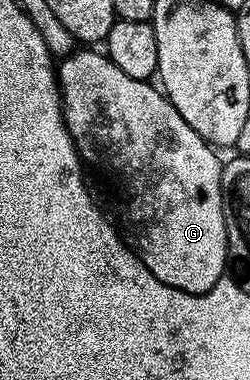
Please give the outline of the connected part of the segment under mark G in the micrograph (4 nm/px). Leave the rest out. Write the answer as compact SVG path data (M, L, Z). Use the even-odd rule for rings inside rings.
M76 49L58 63L57 81L59 83L59 96L63 103L63 123L67 125L67 131L71 133L71 138L75 142L75 149L79 151L80 159L84 163L100 162L105 169L111 170L112 176L115 177L115 182L119 185L119 194L123 197L123 222L127 225L128 234L126 234L126 237L129 239L135 254L145 264L145 268L149 268L149 272L153 272L153 276L157 276L157 280L161 280L161 284L184 290L190 294L203 294L219 283L219 279L224 277L229 266L227 260L227 229L225 228L225 216L223 215L223 189L221 188L224 163L219 162L218 156L215 155L218 154L216 147L203 141L200 134L193 132L193 128L189 128L189 124L185 124L181 112L177 112L177 108L173 108L173 104L167 99L162 89L155 87L154 90L150 81L142 82L141 80L133 80L133 76L125 76L125 72L121 72L121 68L117 68L117 64L113 64L106 53L99 51L98 54L95 50L98 49Z

